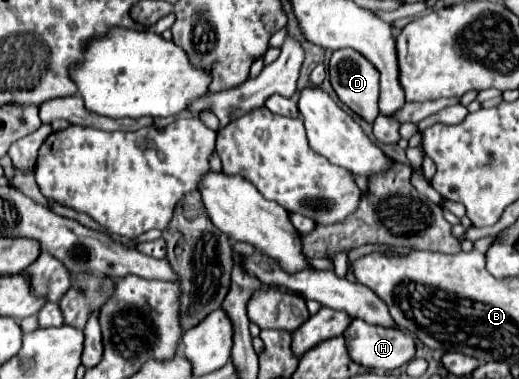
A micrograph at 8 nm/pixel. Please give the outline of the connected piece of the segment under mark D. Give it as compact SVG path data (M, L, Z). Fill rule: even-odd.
M340 48L330 58L330 82L338 98L360 114L366 122L374 122L378 110L378 72L354 48Z

